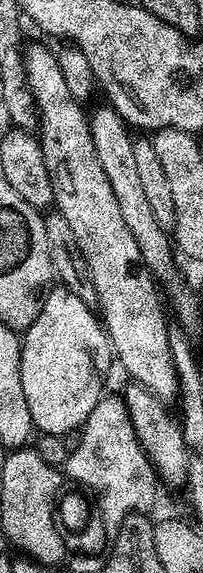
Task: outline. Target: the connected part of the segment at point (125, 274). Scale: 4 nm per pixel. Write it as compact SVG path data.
M31 43L24 49L26 74L29 86L39 109L41 131L39 139L43 158L49 167L53 183L53 204L56 211L67 218L67 226L75 230L75 238L79 242L79 250L89 265L89 276L93 279L96 307L103 321L109 340L113 343L113 351L119 364L125 367L130 381L147 386L155 398L166 402L177 399L177 375L175 362L171 360L171 342L169 341L170 321L165 321L167 308L161 305L161 296L157 293L158 281L152 272L141 261L139 245L135 242L135 234L127 230L127 222L123 222L123 213L119 210L119 202L115 202L115 193L111 191L111 182L107 182L107 174L103 174L103 166L99 166L99 158L95 158L95 142L91 138L89 118L82 101L74 100L66 79L59 68L54 49L44 48L41 44Z

